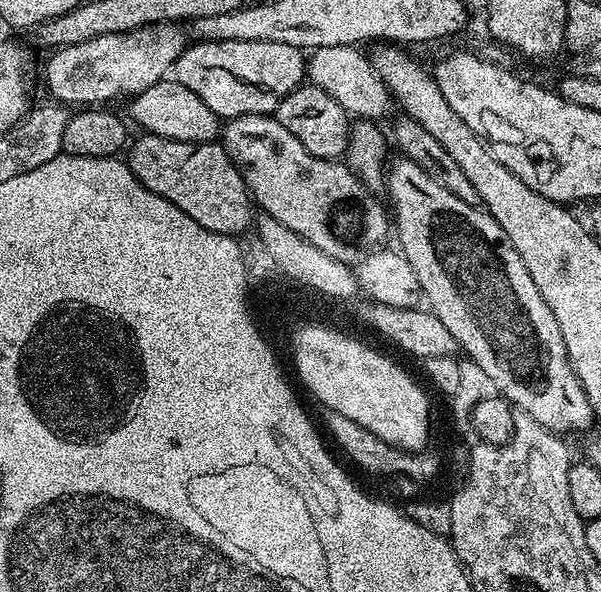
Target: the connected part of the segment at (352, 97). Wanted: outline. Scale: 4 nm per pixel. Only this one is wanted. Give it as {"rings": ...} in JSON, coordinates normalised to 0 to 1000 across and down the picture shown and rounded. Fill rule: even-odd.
{"rings":[[[596,78],[526,81],[514,93],[507,130],[514,144],[531,145],[534,152],[546,155],[552,169],[576,184],[577,194],[599,203],[636,203],[649,179],[652,182],[652,164],[614,96],[607,90],[602,93],[599,86]]]}

